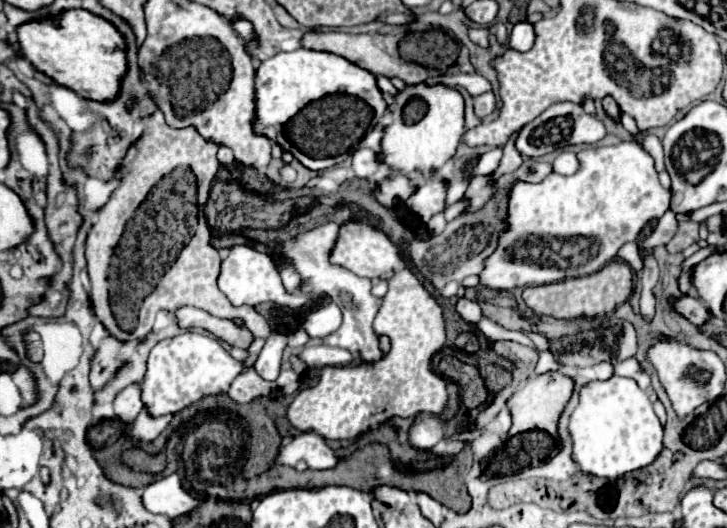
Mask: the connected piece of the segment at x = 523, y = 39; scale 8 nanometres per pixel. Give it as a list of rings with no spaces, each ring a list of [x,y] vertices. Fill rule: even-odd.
[[[519,21],[513,25],[509,35],[509,47],[515,51],[529,51],[535,43],[535,29],[529,21]]]

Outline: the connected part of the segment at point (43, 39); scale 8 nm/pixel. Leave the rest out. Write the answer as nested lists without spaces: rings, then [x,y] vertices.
[[[69,9],[59,21],[31,21],[21,25],[17,33],[23,55],[35,69],[43,71],[59,85],[101,103],[109,103],[119,97],[123,77],[129,71],[125,57],[127,41],[111,21],[85,9]]]

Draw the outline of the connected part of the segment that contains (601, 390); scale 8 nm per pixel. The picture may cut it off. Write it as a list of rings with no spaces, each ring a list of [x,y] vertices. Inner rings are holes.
[[[613,375],[609,381],[593,381],[579,393],[579,405],[571,415],[573,459],[585,473],[619,479],[629,471],[651,465],[663,449],[663,427],[647,393],[627,377]]]

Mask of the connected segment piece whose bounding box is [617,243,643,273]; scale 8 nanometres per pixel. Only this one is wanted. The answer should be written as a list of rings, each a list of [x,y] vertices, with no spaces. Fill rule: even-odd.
[[[625,243],[625,245],[619,249],[617,255],[619,255],[619,259],[623,259],[625,263],[629,263],[635,273],[639,273],[639,271],[643,269],[643,263],[641,263],[641,259],[639,259],[639,251],[637,251],[637,245],[635,245],[635,243]]]

